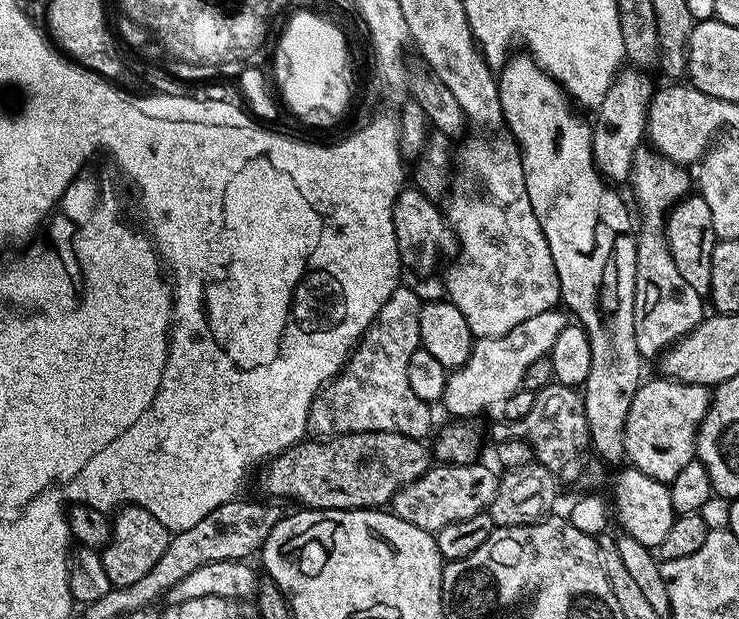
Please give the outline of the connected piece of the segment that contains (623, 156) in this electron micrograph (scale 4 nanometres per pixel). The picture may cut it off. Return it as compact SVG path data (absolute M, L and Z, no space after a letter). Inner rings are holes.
M634 68L618 73L604 102L598 107L598 118L593 123L592 153L596 168L607 181L614 184L625 183L631 177L633 158L647 133L648 108L654 93L654 85L647 76L647 73Z

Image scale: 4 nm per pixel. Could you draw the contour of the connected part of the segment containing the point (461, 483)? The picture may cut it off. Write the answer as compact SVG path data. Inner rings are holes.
M480 463L431 465L422 478L415 479L396 492L390 505L391 511L403 521L433 534L450 522L476 517L480 512L487 511L499 488L497 472Z

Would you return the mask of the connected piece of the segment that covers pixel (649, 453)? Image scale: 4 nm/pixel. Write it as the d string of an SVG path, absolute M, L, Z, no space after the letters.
M645 379L634 394L624 427L624 450L631 467L669 485L696 456L696 432L712 403L712 392L703 384L659 379Z

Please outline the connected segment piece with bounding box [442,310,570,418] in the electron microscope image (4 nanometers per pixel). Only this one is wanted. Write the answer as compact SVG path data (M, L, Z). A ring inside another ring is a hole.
M553 310L534 314L534 318L526 318L526 322L514 326L514 330L510 330L505 336L495 336L489 340L477 339L472 345L468 361L462 367L449 371L442 401L442 407L452 415L449 417L476 418L472 416L494 407L495 404L496 407L503 405L505 400L521 391L530 362L538 362L538 358L551 353L554 338L562 334L568 323L569 317L563 311Z

